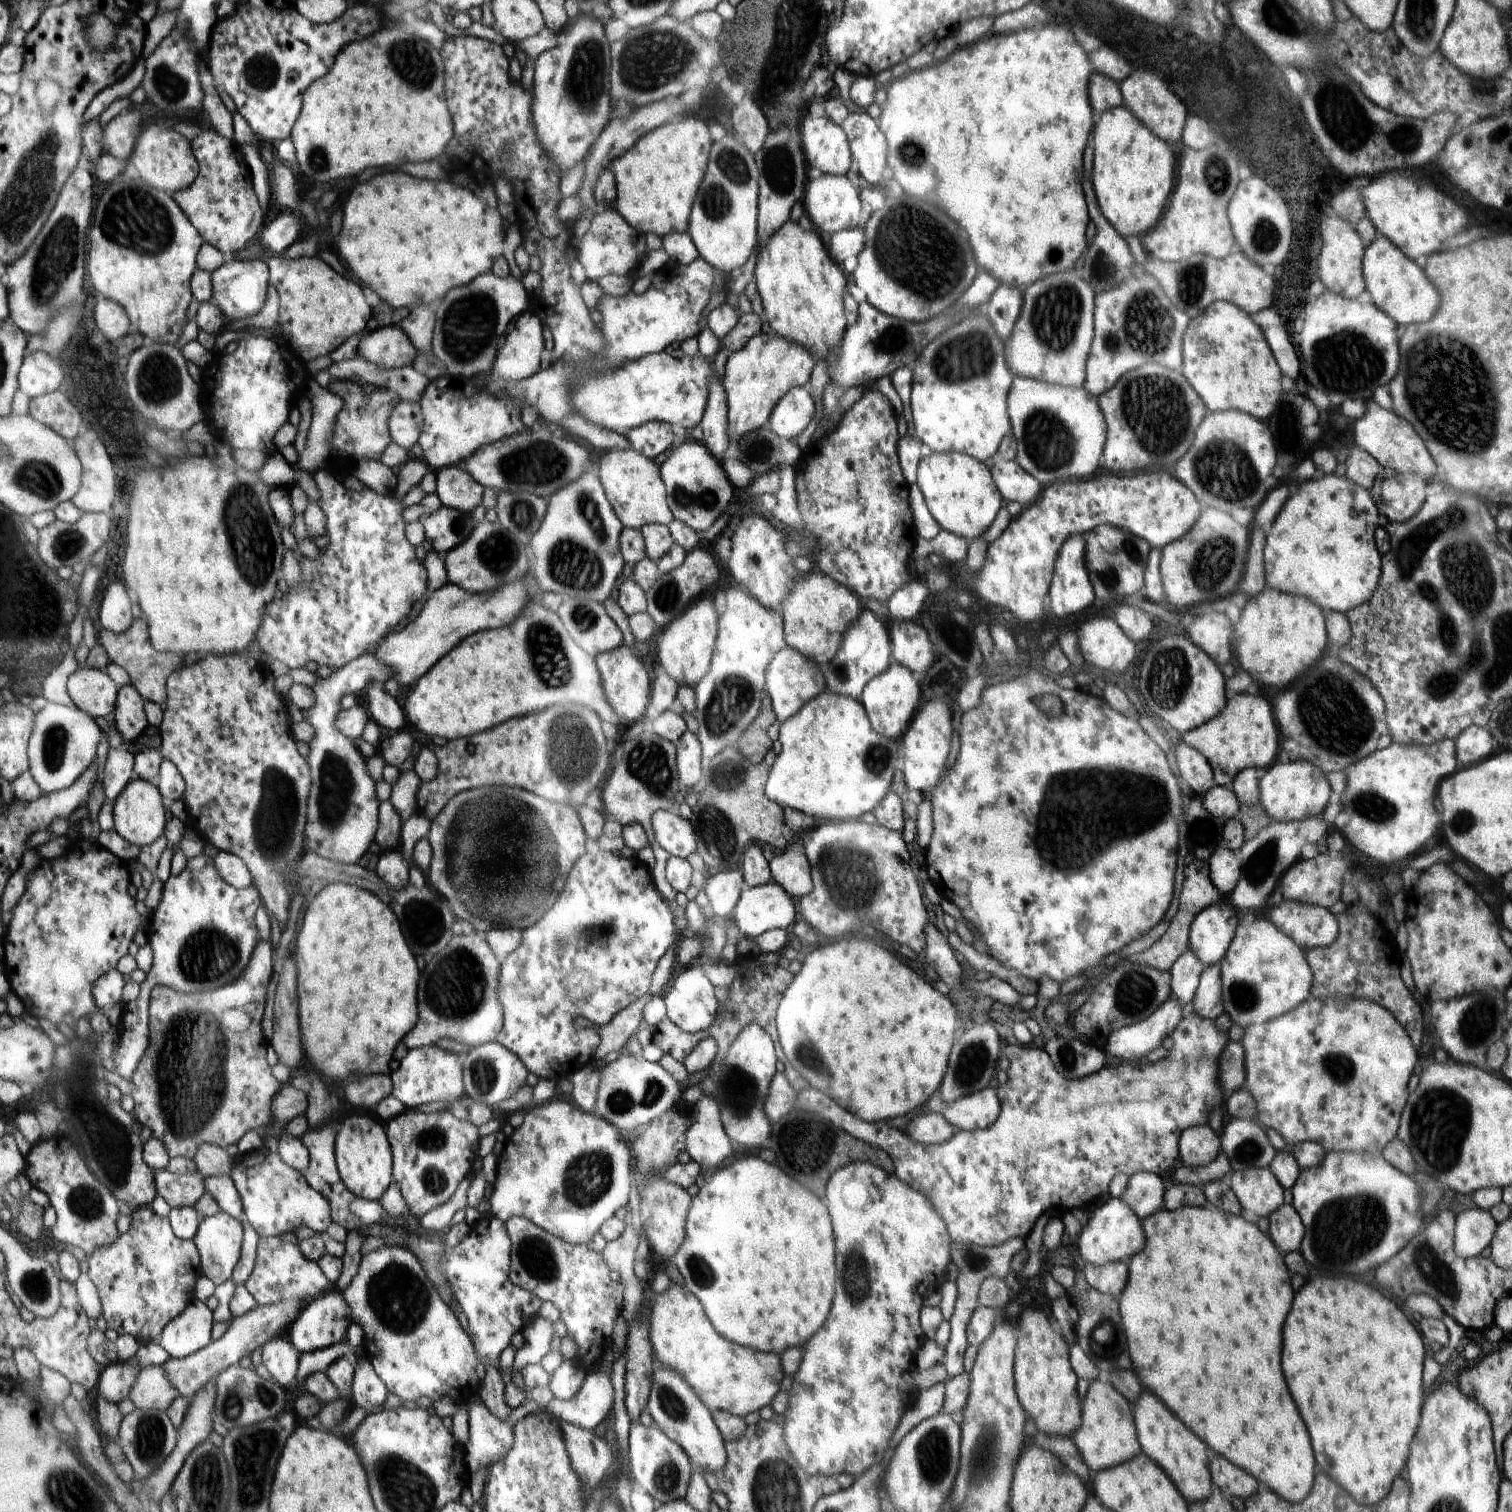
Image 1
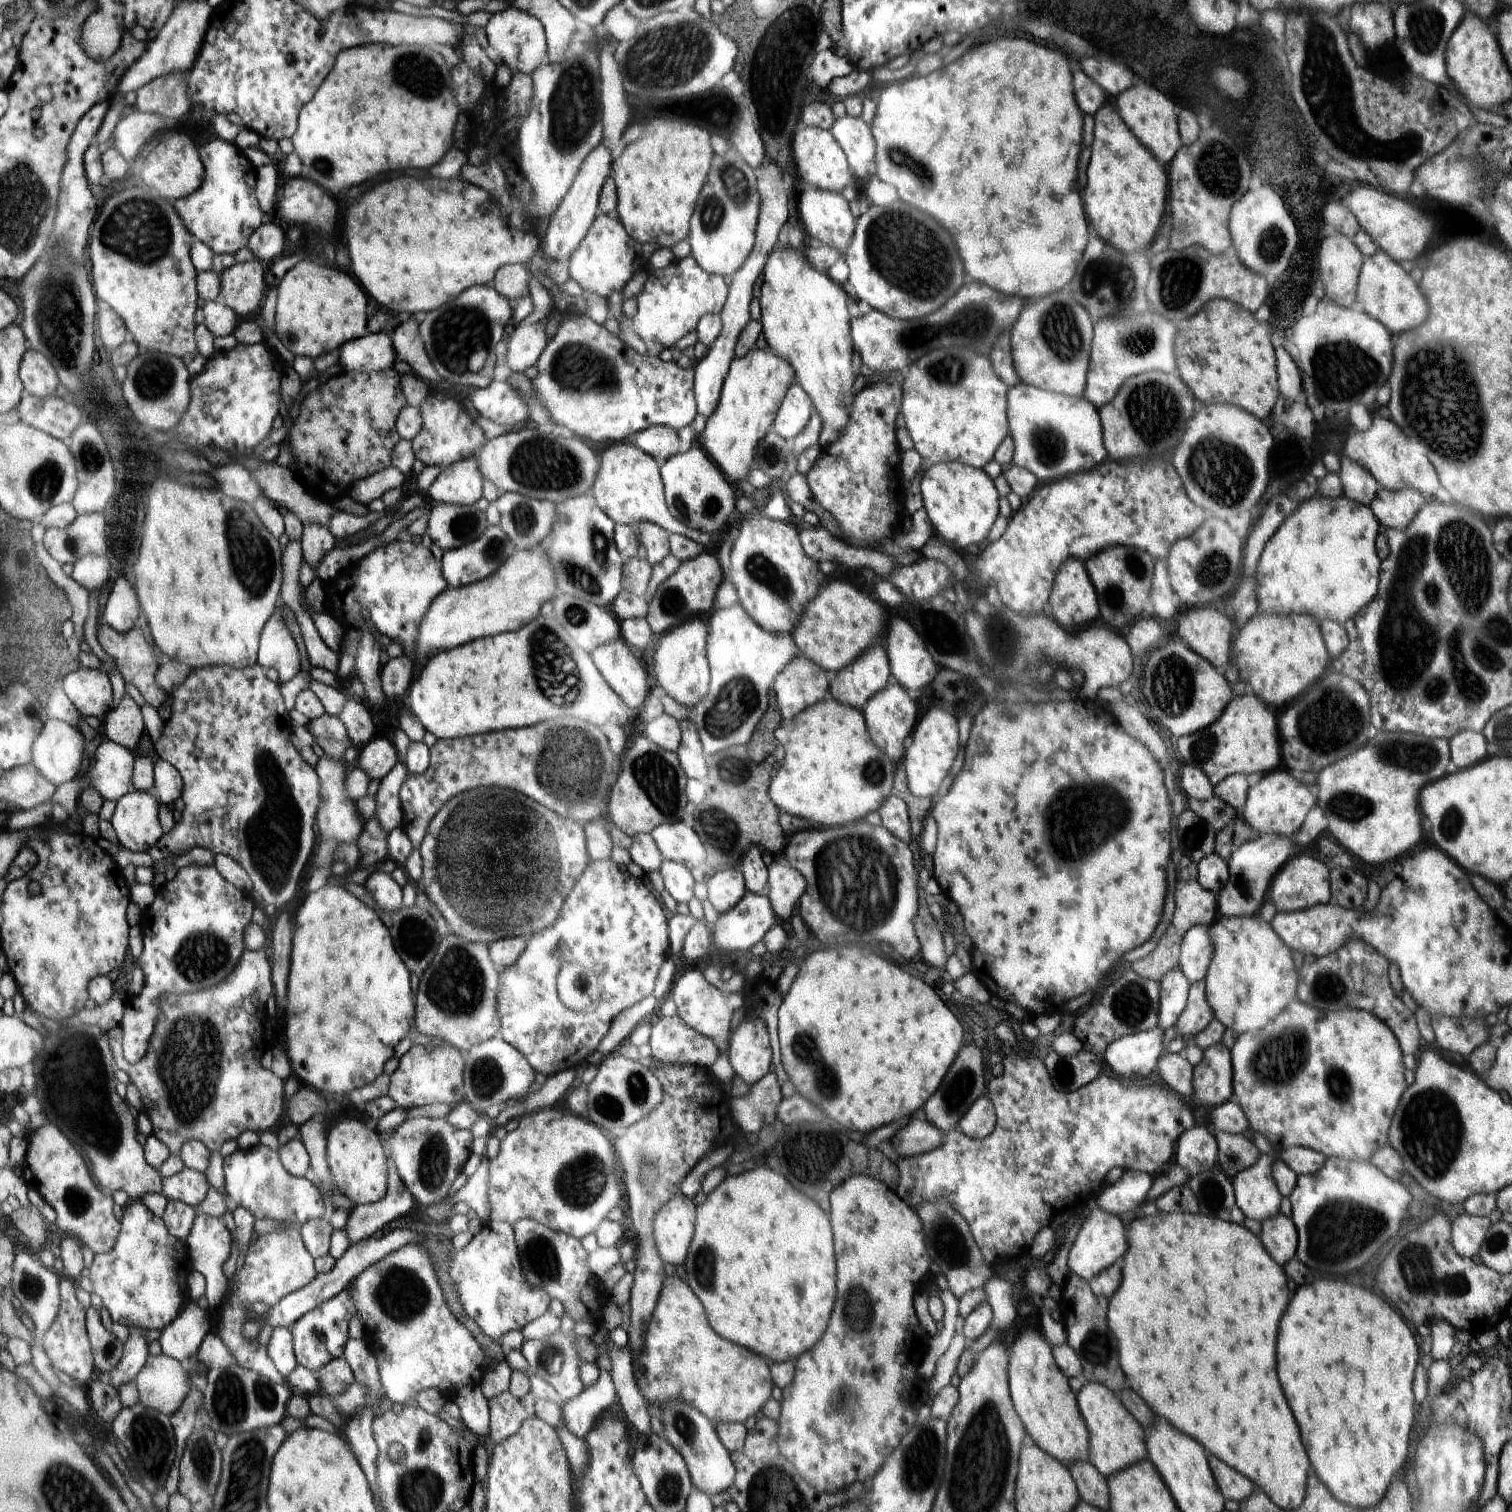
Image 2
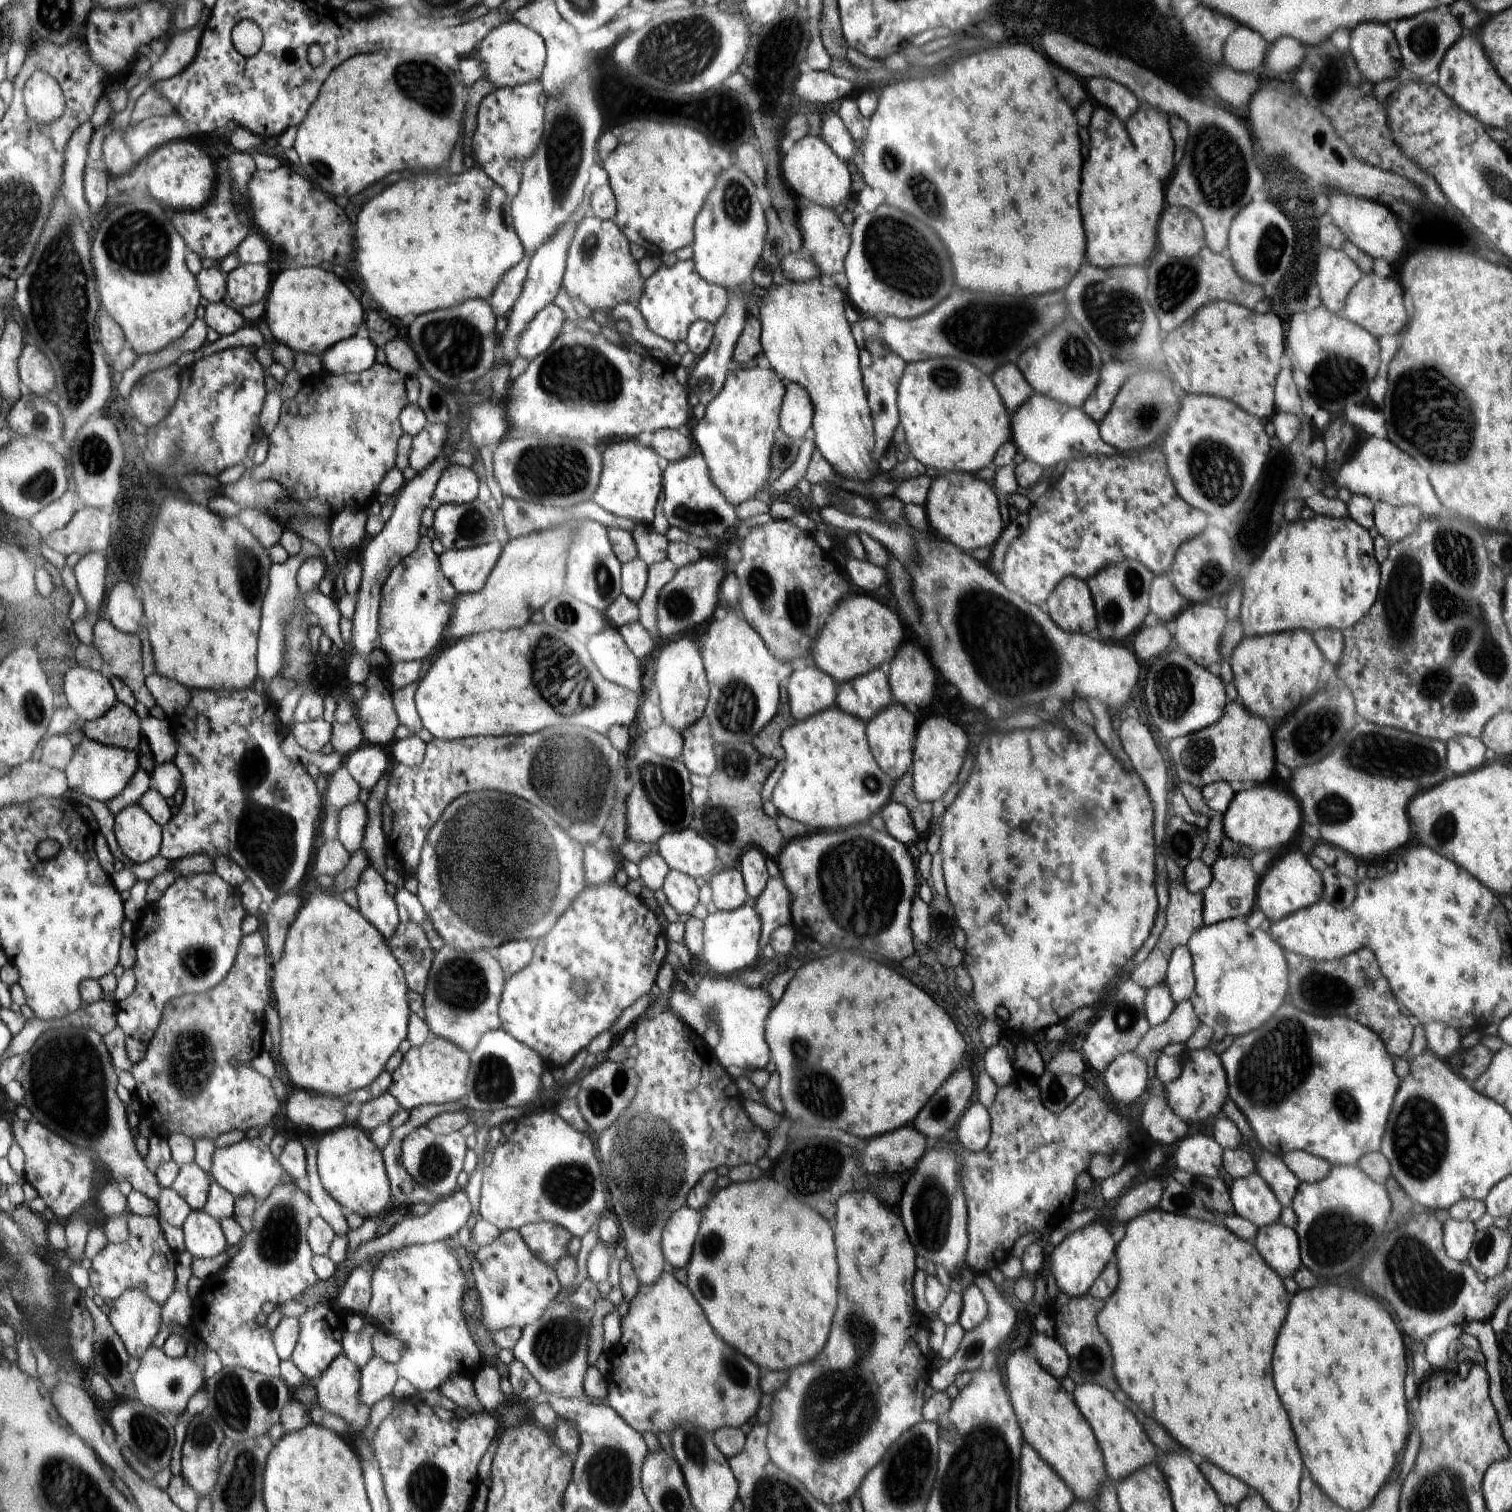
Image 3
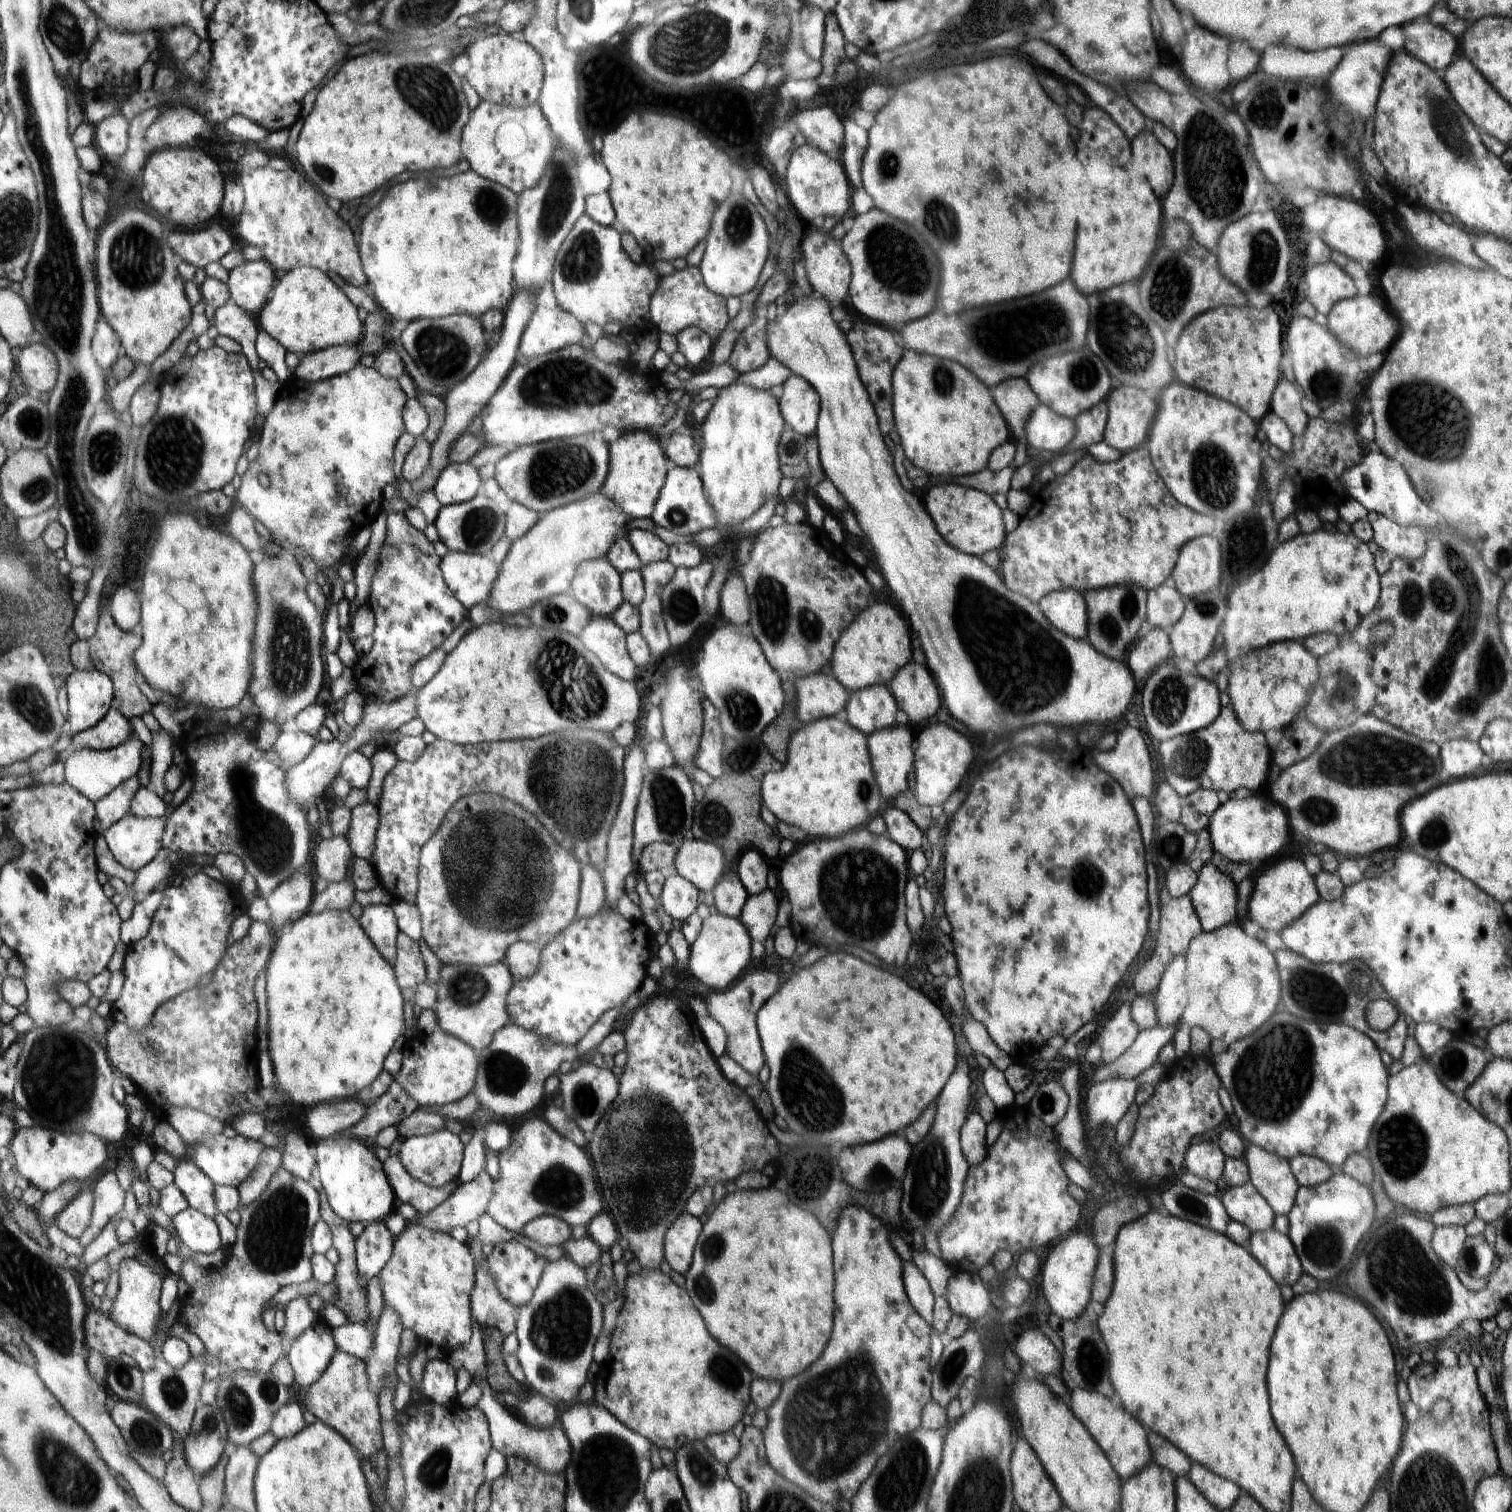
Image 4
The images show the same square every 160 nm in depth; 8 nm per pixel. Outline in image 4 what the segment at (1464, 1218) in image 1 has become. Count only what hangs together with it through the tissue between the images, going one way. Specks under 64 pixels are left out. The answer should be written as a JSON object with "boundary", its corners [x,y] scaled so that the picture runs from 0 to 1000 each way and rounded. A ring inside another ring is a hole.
{"boundary":[[[950,812],[946,820],[947,825],[955,836],[965,840],[964,833],[970,818],[968,812]]]}

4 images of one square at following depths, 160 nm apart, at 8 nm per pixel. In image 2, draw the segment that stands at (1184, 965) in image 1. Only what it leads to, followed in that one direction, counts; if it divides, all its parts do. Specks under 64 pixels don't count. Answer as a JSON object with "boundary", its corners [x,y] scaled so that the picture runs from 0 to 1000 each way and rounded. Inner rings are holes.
{"boundary":[[[780,640],[772,642],[767,649],[767,669],[765,679],[772,681],[783,669],[787,650]]]}

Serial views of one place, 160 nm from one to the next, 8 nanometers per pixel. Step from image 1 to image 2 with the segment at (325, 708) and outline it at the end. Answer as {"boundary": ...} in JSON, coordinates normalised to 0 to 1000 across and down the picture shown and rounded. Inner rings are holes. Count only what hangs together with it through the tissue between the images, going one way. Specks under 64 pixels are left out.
{"boundary":[[[268,433],[258,436],[253,439],[251,444],[251,452],[255,460],[267,462],[269,456],[272,452],[274,438]],[[214,500],[211,502],[209,511],[211,513],[212,524],[214,532],[211,534],[211,547],[213,556],[220,555],[223,558],[222,562],[229,558],[235,558],[240,548],[241,543],[237,538],[235,530],[229,526],[229,508],[226,505],[220,505],[218,501]]]}

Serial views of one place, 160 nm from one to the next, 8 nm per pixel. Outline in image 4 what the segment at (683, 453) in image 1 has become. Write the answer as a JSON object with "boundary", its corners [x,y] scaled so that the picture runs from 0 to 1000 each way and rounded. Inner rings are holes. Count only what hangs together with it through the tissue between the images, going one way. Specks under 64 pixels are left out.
{"boundary":[[[444,309],[444,311],[442,312],[441,319],[439,319],[438,327],[436,327],[436,331],[430,343],[434,348],[451,354],[456,354],[466,349],[474,348],[474,345],[475,345],[474,337],[468,328],[465,317],[461,310]]]}

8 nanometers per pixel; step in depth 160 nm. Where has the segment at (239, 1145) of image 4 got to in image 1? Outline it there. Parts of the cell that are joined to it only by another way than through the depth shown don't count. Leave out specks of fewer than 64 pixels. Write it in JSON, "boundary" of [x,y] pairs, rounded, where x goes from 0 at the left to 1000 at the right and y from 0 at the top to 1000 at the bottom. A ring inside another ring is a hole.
{"boundary":[[[175,759],[170,763],[157,765],[151,777],[159,792],[163,808],[173,818],[185,817],[198,811],[204,811],[215,817],[220,808],[218,795],[204,783],[200,775],[189,771],[183,762]]]}

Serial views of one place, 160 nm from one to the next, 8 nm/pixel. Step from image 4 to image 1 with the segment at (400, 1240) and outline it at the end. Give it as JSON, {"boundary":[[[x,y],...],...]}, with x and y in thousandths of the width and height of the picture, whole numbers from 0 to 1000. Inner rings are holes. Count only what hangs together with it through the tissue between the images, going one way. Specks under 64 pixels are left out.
{"boundary":[[[258,823],[239,830],[235,843],[226,855],[232,863],[233,874],[238,876],[241,880],[241,886],[238,890],[240,898],[244,899],[257,921],[262,922],[268,929],[274,929],[277,925],[284,925],[286,929],[298,923],[300,929],[310,930],[317,925],[321,911],[319,900],[317,899],[313,888],[292,859],[277,831],[272,826]]]}

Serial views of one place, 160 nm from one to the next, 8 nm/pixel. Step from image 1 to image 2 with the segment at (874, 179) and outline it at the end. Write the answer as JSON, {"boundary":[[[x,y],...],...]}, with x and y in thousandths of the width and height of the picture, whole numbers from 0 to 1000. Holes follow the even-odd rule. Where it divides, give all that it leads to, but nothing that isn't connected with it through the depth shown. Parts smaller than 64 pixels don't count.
{"boundary":[[[560,76],[553,79],[548,87],[561,104],[567,120],[571,122],[574,120],[574,108],[579,106],[579,93],[576,83],[573,82],[569,77],[565,78]]]}

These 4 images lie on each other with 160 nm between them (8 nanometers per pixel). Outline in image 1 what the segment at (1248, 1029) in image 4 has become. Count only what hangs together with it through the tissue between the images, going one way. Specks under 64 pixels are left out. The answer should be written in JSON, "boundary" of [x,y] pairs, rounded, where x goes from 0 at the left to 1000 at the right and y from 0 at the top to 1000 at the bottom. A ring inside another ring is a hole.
{"boundary":[[[830,608],[828,611],[818,611],[815,623],[806,636],[808,642],[808,661],[811,671],[817,677],[825,679],[835,677],[853,669],[860,663],[866,660],[868,644],[864,637],[864,628],[860,627],[841,609]]]}

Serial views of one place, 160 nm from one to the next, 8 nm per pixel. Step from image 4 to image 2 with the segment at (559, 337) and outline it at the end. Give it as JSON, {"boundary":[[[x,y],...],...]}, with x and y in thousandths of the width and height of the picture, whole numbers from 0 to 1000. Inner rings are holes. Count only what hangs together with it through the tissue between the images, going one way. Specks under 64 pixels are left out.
{"boundary":[[[355,183],[349,184],[349,192],[353,206],[341,216],[335,228],[331,230],[337,245],[346,246],[353,242],[362,228],[361,214],[366,206],[367,200]]]}

